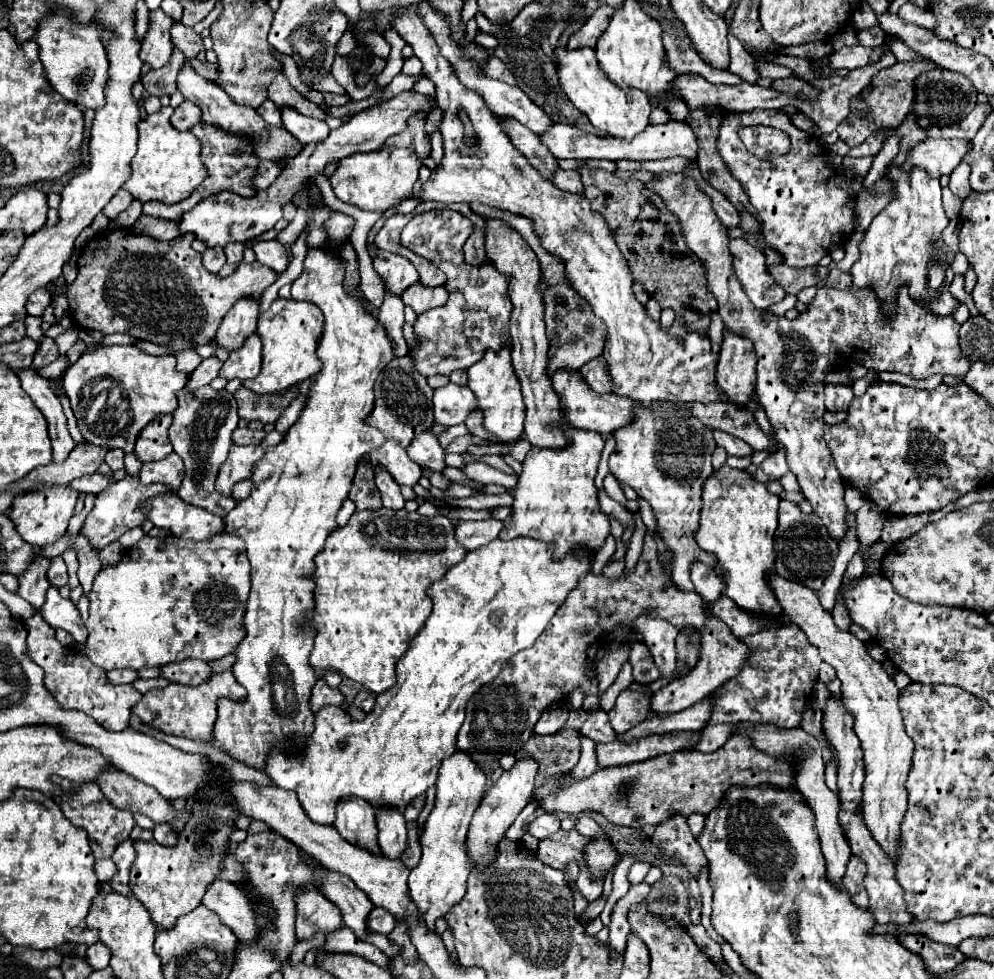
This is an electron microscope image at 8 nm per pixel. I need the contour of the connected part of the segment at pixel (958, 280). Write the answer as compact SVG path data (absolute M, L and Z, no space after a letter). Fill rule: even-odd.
M960 274L954 276L954 280L952 280L952 284L950 284L950 294L952 294L954 298L958 298L962 304L966 304L972 316L978 314L978 310L976 310L976 306L974 306L974 302L972 302L972 296L964 292L964 276L960 276Z

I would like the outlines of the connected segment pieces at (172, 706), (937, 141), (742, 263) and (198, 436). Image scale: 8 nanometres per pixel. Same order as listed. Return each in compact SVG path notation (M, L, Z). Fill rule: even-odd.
M230 670L212 674L208 682L200 686L182 686L172 682L166 688L162 688L160 694L158 688L150 690L138 700L138 704L132 706L132 712L138 714L142 722L146 722L148 726L154 726L166 734L178 734L198 742L208 742L212 738L212 730L216 722L216 700L222 696L232 700L240 700L240 696L244 696L244 688L236 682Z
M926 138L914 148L908 150L908 156L902 164L906 172L912 168L924 168L932 178L950 176L952 170L960 164L960 156L968 150L966 140L944 140L944 138Z
M746 242L746 252L738 252L740 248L732 248L732 268L736 278L740 280L744 292L748 294L750 302L766 310L770 304L780 302L786 294L784 290L764 272L764 254Z
M202 386L194 392L182 388L178 392L178 408L174 412L174 420L168 432L168 438L174 446L174 452L182 458L184 462L184 480L178 488L178 496L192 504L200 506L220 518L224 518L234 506L234 498L220 496L214 488L216 474L220 464L226 460L230 446L232 446L232 432L238 426L238 406L234 402L234 396L228 394L226 390L216 392L212 386ZM218 396L218 404L210 404Z

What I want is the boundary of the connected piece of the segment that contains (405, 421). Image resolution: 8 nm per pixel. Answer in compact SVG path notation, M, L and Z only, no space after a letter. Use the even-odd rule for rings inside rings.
M406 356L394 358L382 374L376 378L374 384L376 392L376 402L372 412L368 414L366 424L378 428L386 438L396 438L402 448L406 448L420 432L432 428L434 416L432 416L432 388L428 386L426 378L420 376L412 368L412 360Z

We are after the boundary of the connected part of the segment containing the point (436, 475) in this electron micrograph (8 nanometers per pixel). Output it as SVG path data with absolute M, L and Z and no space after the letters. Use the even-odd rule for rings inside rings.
M422 468L422 472L424 472L424 476L432 482L432 486L436 486L436 488L440 488L440 490L444 490L444 488L450 484L450 480L446 480L440 472L432 472L432 470L428 470L428 468Z

